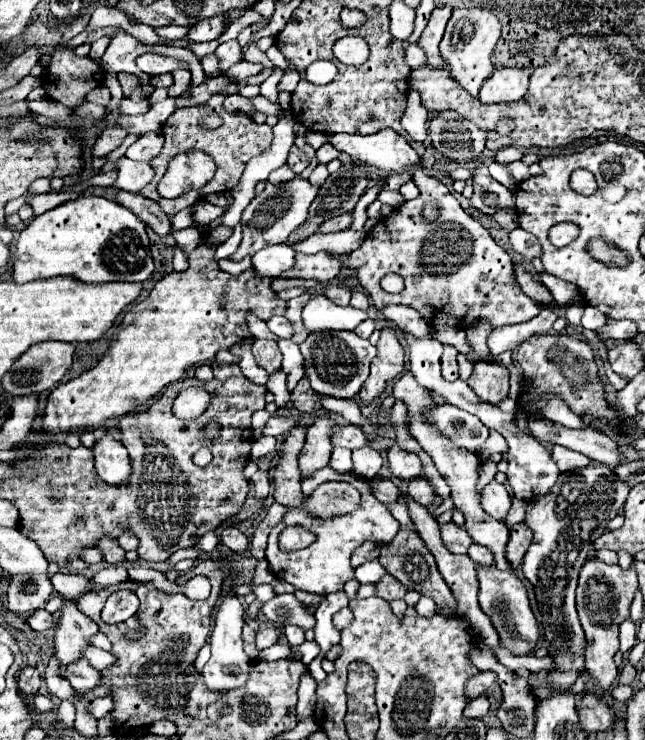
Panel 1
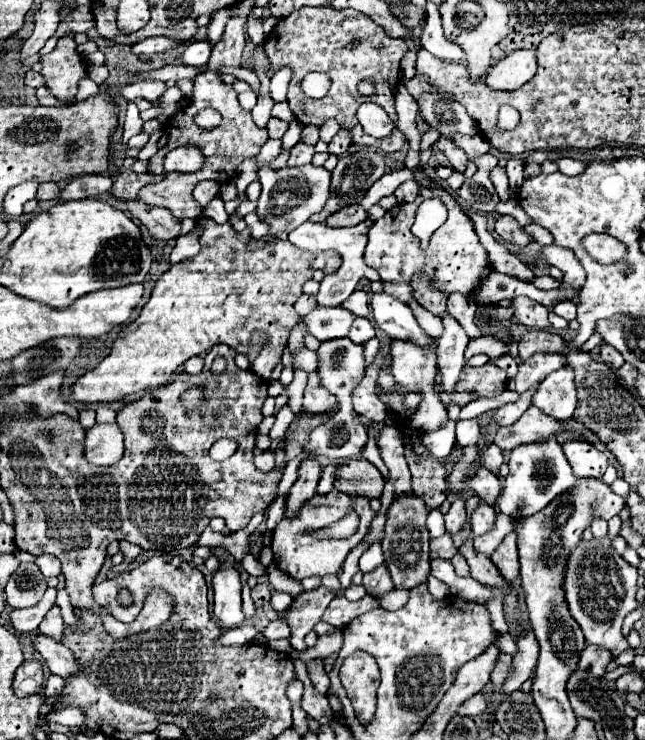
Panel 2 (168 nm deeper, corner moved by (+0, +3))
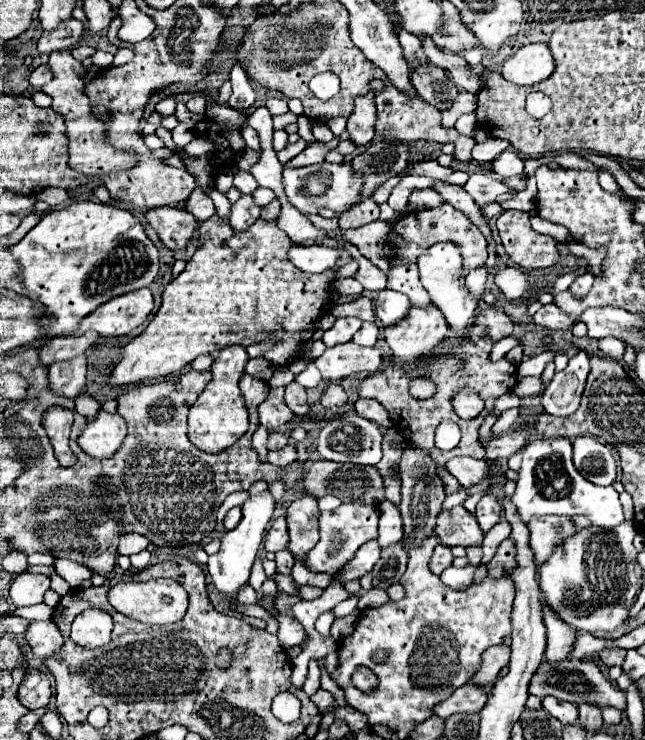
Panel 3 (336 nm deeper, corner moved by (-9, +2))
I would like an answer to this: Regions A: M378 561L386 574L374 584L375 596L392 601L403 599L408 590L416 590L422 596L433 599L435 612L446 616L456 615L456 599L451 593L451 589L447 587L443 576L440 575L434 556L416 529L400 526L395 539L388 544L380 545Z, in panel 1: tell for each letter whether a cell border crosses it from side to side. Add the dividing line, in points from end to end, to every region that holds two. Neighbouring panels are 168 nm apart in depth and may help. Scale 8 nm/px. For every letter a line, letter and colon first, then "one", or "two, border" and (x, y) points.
A: two, border (386, 573), (390, 573), (407, 591)

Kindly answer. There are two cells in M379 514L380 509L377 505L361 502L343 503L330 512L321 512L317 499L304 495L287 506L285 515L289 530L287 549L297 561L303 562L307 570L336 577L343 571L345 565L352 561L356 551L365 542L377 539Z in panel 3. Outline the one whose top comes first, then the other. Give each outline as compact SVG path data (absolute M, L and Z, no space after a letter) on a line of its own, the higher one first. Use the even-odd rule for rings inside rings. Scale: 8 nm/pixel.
M307 495L294 500L287 506L285 515L289 530L287 549L297 561L306 559L308 552L319 541L320 513L317 499Z
M361 502L343 503L332 511L321 512L319 516L319 541L308 552L303 565L307 570L326 573L336 577L345 565L352 561L358 551L368 540L377 539L380 509L377 505Z

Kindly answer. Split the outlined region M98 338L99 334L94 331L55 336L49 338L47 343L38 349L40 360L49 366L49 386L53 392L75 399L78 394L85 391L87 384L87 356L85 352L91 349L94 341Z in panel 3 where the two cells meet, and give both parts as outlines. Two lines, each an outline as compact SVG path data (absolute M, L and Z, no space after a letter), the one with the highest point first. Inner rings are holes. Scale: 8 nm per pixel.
M94 331L49 338L47 343L38 349L40 360L50 367L54 362L72 359L79 354L85 354L98 338L99 334Z
M79 354L69 360L52 363L49 367L49 386L61 396L75 399L87 384L87 356Z

